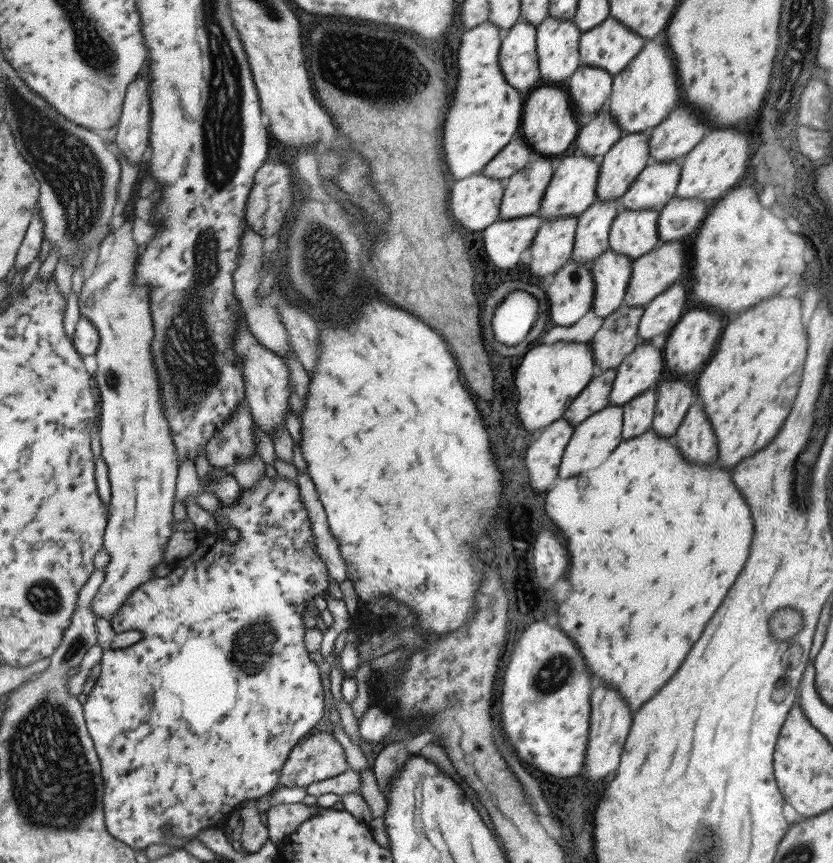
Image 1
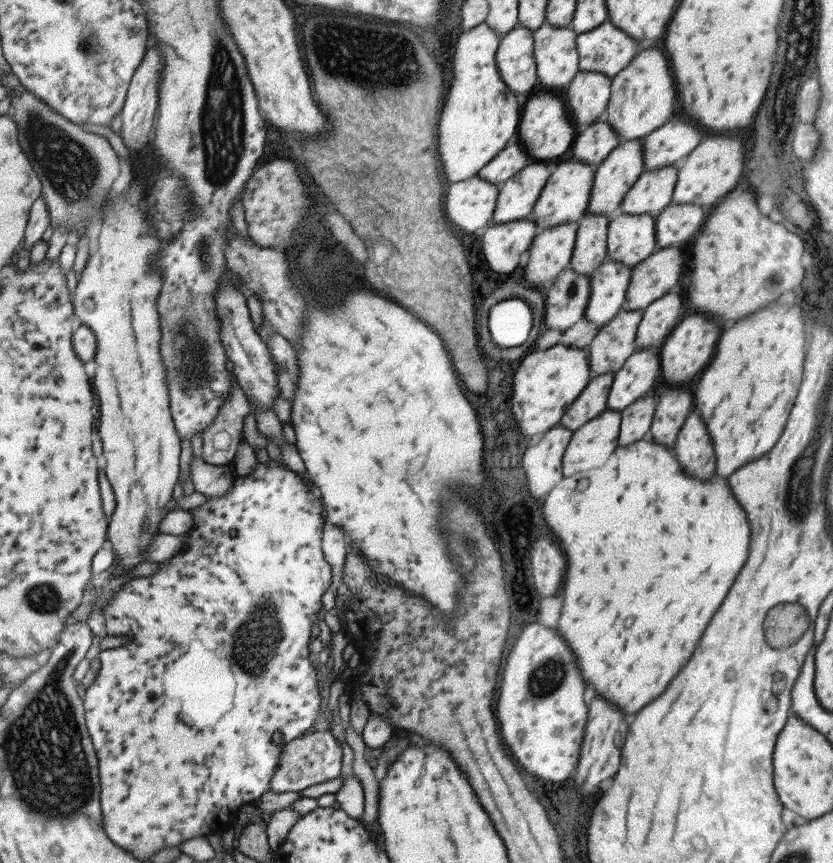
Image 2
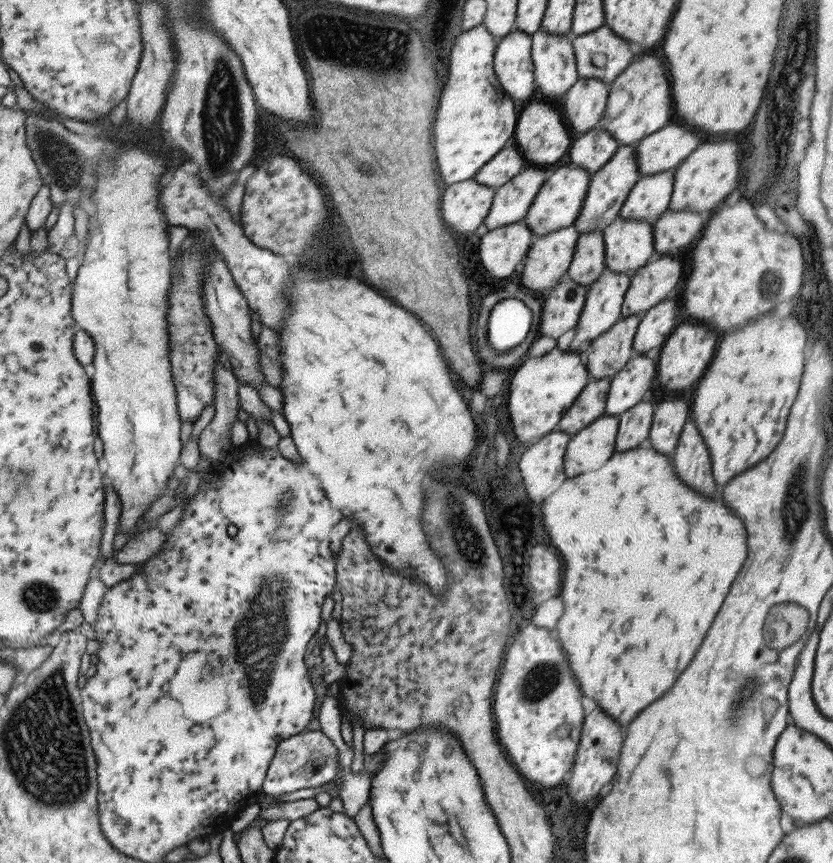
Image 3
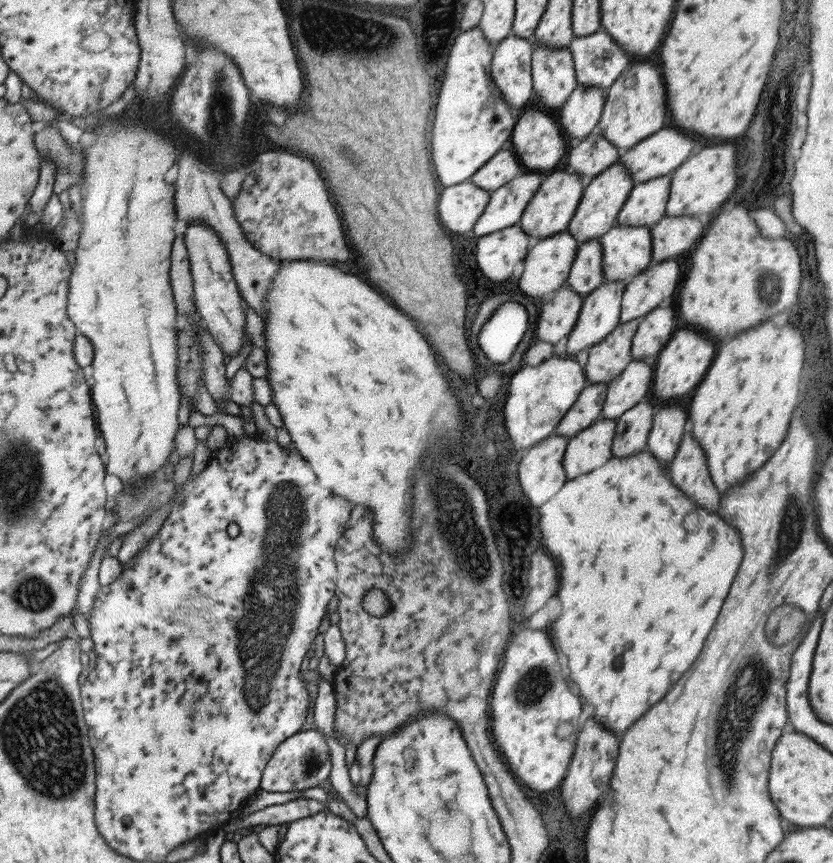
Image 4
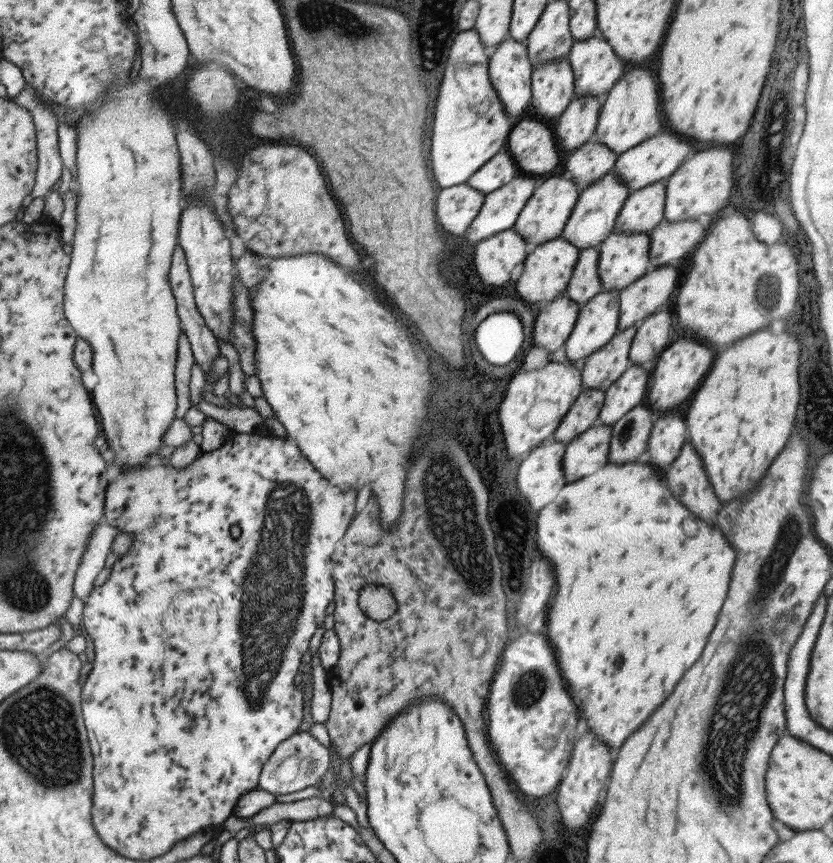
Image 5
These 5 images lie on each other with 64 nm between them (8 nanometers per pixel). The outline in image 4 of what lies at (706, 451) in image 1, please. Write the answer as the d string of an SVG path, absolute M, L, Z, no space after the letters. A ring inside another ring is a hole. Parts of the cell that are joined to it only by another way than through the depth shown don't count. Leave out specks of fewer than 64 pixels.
M688 426L668 466L671 484L677 486L693 504L707 512L718 510L721 496L710 479L702 448L691 438Z

